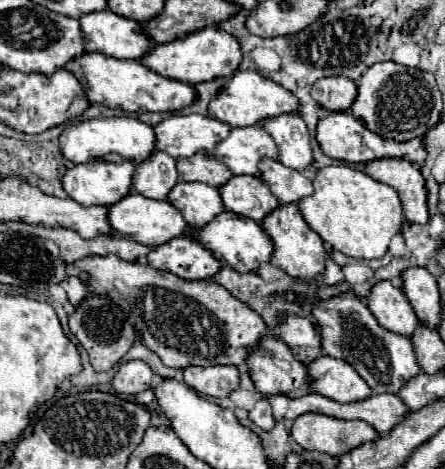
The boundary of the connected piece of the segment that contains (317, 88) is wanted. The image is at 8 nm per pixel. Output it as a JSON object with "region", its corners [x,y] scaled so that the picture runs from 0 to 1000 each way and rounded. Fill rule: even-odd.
{"region":[[[775,162],[717,166],[699,183],[699,205],[721,230],[739,239],[780,239],[802,205],[802,179]]]}

